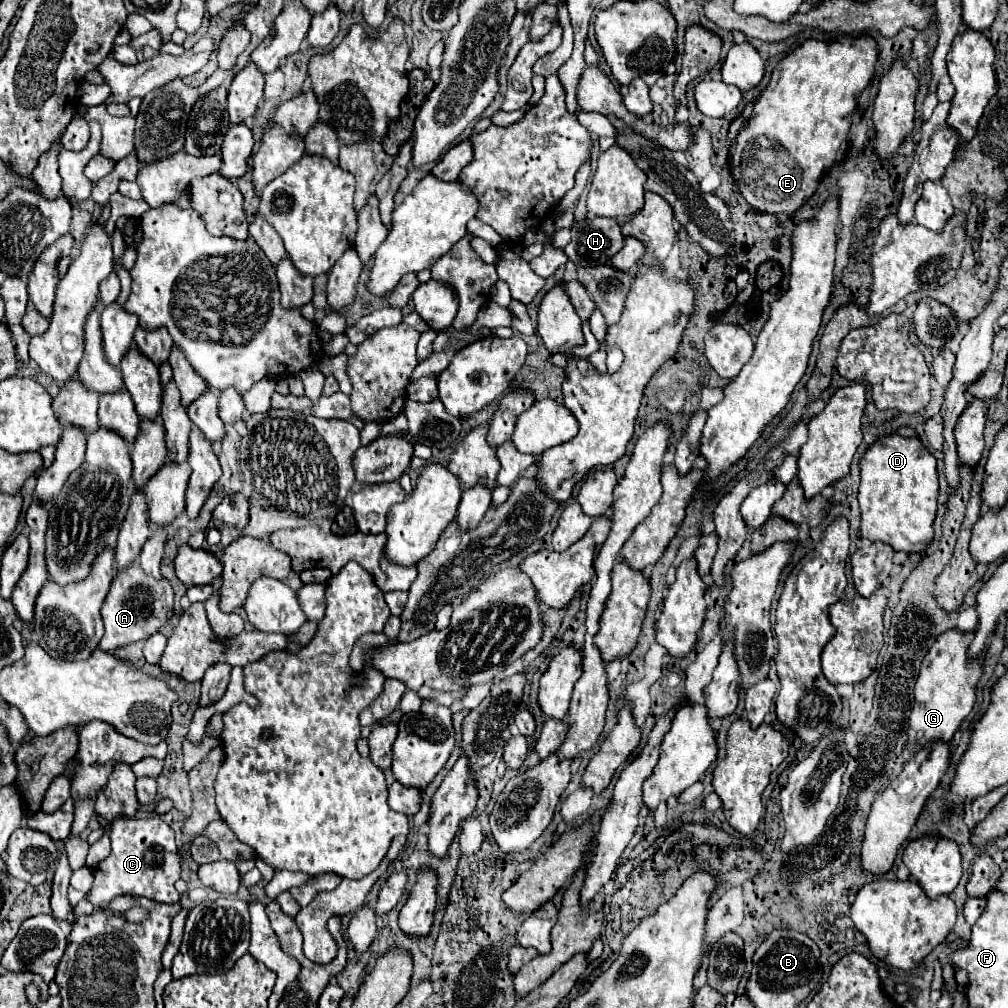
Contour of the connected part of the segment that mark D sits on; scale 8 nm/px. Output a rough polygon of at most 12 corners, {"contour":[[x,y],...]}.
{"contour":[[918,436],[860,460],[864,538],[920,552],[934,538],[936,458]]}

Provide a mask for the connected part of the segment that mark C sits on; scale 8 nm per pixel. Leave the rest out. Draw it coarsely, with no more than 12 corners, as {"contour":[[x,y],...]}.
{"contour":[[162,818],[112,822],[88,902],[176,904],[180,856]]}

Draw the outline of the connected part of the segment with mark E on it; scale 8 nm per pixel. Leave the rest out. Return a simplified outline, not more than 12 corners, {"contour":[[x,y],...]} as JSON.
{"contour":[[872,36],[810,38],[732,148],[758,212],[796,212],[848,138]]}

